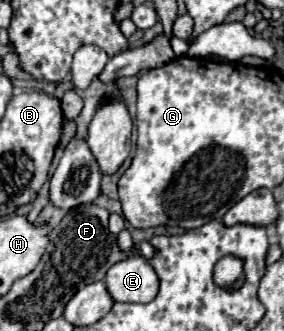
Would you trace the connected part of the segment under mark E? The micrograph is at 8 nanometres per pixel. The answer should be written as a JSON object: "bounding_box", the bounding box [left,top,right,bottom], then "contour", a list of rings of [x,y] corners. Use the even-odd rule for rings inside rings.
{"bounding_box":[104,256,158,302],"contour":[[[142,256],[114,264],[104,282],[114,302],[150,302],[158,294],[158,276]]]}

